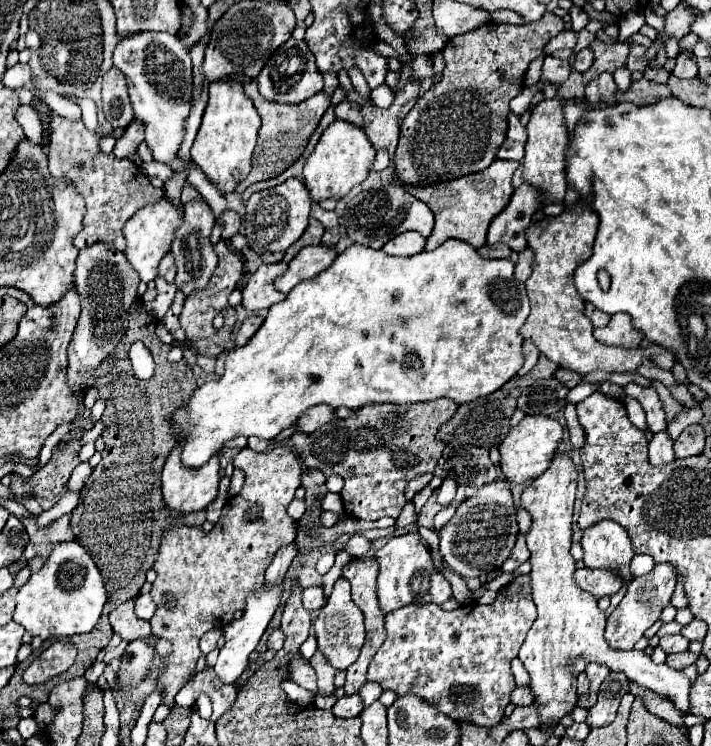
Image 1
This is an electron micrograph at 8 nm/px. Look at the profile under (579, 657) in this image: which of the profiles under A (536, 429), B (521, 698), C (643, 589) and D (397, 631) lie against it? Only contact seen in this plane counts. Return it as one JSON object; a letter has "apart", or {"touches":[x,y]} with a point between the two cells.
{"A":{"touches":[547,467]},"B":{"touches":[532,692]},"C":{"touches":[609,643]},"D":{"touches":[536,613]}}

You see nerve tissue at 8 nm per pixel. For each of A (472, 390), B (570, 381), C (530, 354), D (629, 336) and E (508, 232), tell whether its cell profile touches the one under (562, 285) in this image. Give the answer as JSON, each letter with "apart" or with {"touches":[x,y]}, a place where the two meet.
{"A":{"touches":[528,312]},"B":{"touches":[571,370]},"C":{"touches":[534,345]},"D":{"touches":[610,344]},"E":{"touches":[525,235]}}

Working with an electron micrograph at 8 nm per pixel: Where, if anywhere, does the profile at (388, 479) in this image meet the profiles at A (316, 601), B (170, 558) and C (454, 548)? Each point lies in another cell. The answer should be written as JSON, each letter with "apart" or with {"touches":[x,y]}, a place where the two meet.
{"A":"apart","B":{"touches":[295,453]},"C":"apart"}

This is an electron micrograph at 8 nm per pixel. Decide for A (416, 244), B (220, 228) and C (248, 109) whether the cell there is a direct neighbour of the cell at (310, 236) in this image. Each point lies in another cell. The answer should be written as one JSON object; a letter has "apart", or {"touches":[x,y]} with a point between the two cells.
{"A":"apart","B":"apart","C":"apart"}

